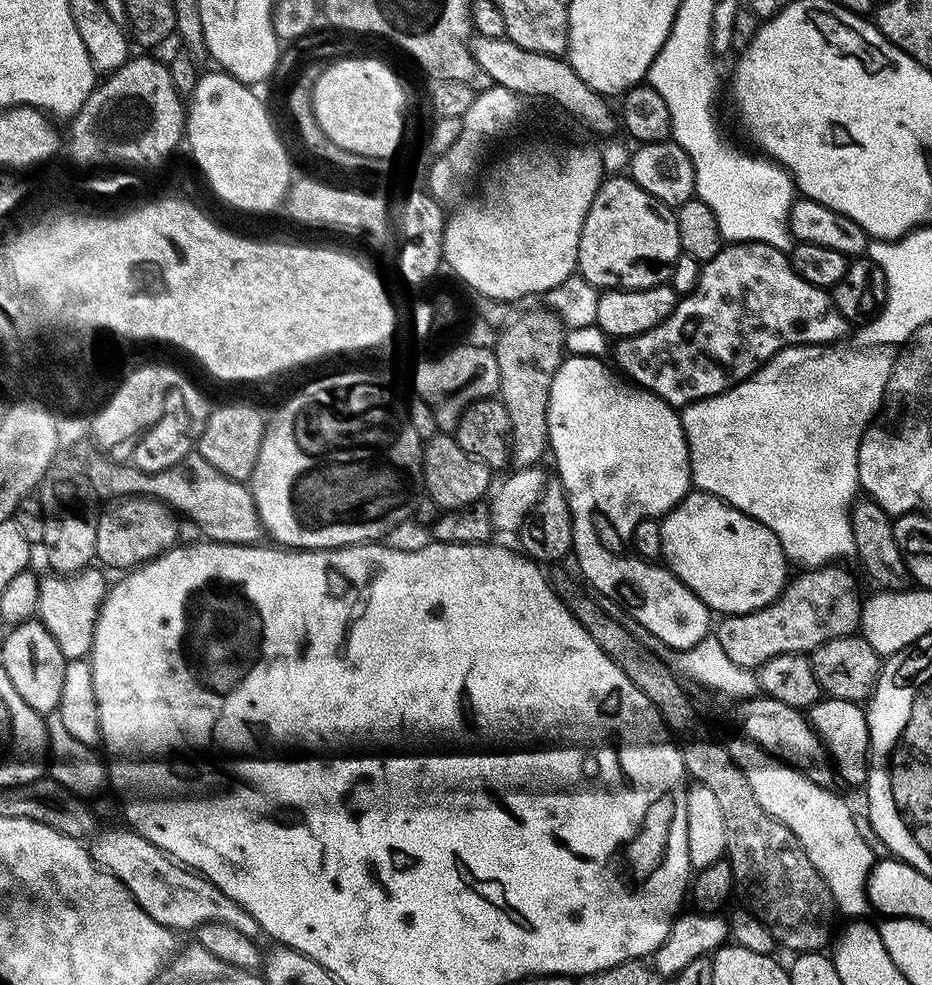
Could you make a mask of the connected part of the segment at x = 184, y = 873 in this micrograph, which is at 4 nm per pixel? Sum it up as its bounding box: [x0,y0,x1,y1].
[90,827,261,940]

